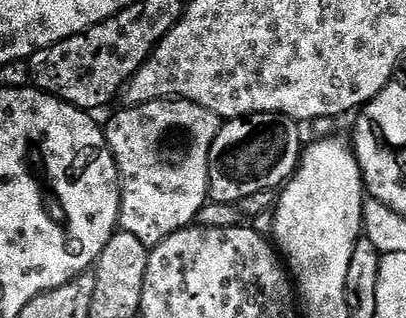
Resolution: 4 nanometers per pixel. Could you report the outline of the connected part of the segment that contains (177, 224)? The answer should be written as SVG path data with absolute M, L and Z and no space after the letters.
M156 99L150 103L144 103L138 107L126 106L125 111L118 115L113 115L109 119L109 124L104 124L105 145L113 154L113 160L117 166L117 178L121 189L121 208L119 209L119 227L120 230L131 233L131 237L137 237L139 241L145 244L146 248L152 249L158 243L163 242L167 237L171 237L177 231L190 226L196 220L197 214L205 206L209 199L209 146L213 144L213 139L217 135L217 130L221 128L222 119L215 113L203 109L203 105L195 105L186 99Z

